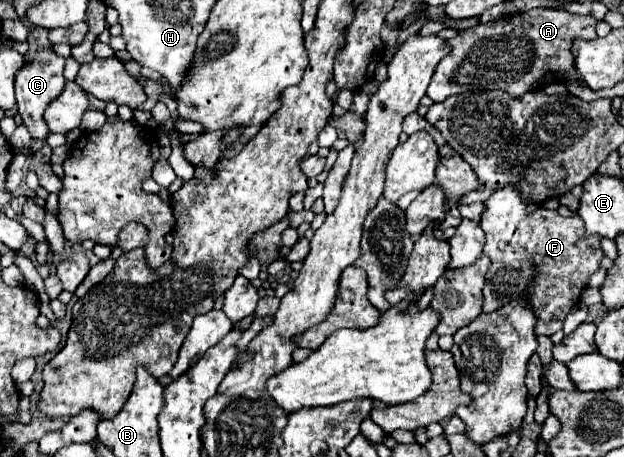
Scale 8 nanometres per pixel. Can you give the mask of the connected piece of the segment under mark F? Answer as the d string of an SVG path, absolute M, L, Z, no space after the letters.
M505 186L485 200L479 224L485 232L483 252L491 258L491 268L483 288L483 312L493 312L505 302L519 298L525 292L529 284L527 276L535 266L539 278L531 288L529 302L539 316L537 336L553 336L557 330L563 330L565 316L587 288L587 280L601 268L605 254L601 248L601 236L597 236L597 240L595 236L587 238L579 216L563 218L545 206L537 206L535 212L527 212L529 206L531 202L523 198L517 186Z

